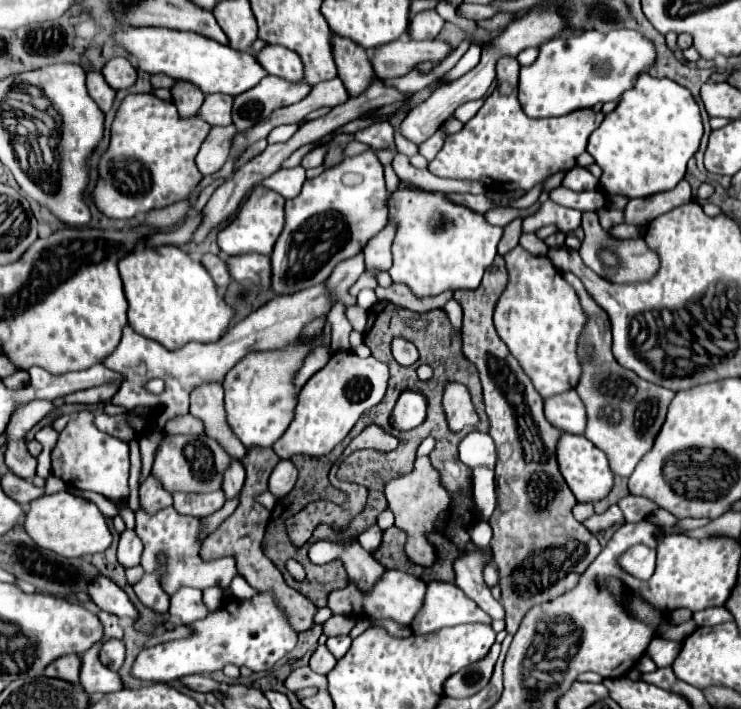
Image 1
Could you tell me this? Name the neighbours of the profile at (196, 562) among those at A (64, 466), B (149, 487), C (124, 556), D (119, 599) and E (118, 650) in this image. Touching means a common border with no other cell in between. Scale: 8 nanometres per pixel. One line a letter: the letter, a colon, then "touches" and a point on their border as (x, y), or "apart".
A: touches (135, 520)
B: touches (155, 511)
C: touches (142, 545)
D: apart
E: apart

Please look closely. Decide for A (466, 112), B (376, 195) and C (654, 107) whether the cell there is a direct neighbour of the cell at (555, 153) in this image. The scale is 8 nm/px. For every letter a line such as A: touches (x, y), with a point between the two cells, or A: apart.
A: touches (476, 112)
B: apart
C: touches (593, 131)

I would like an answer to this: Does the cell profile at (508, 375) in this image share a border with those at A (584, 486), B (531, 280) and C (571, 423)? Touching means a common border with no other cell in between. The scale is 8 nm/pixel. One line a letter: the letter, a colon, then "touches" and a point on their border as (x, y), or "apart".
A: touches (561, 473)
B: touches (502, 339)
C: touches (548, 419)

